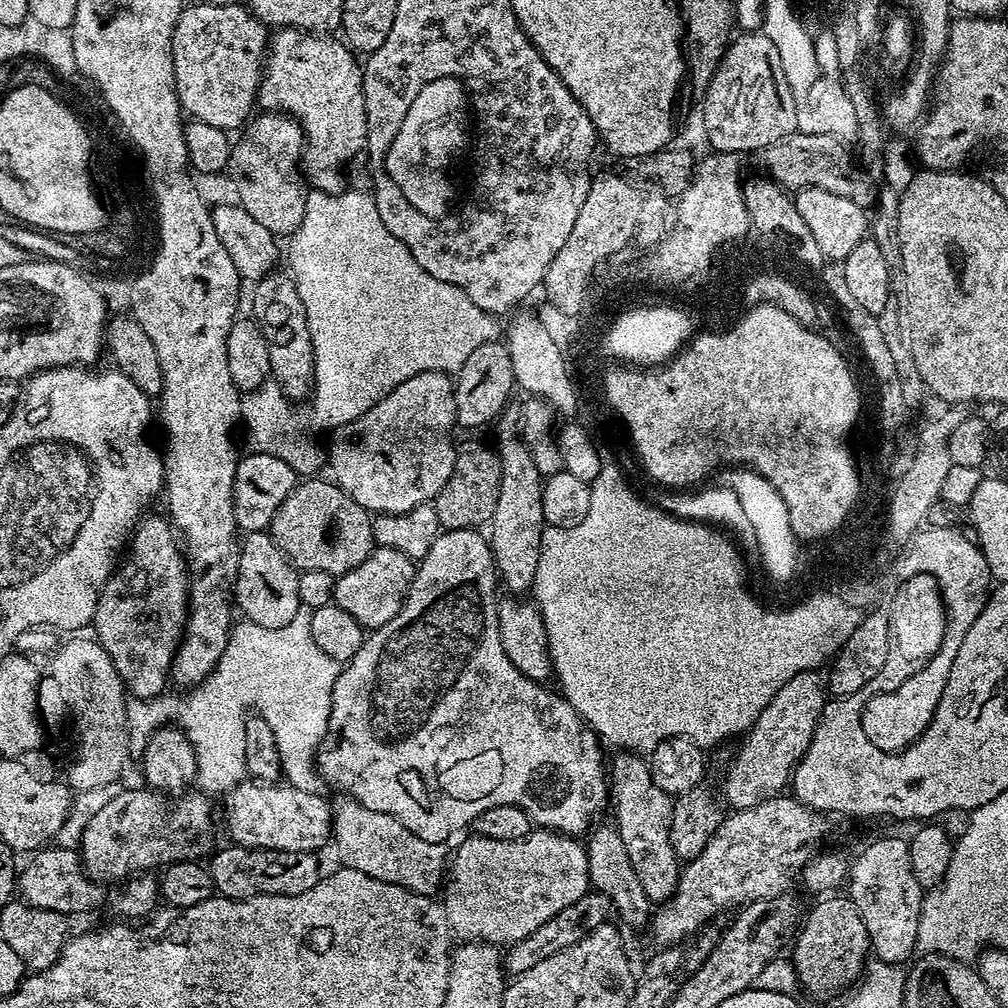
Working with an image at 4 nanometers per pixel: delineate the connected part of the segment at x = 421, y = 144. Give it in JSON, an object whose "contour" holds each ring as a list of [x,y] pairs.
{"contour":[[[443,76],[422,86],[414,102],[408,104],[406,118],[402,118],[402,130],[398,130],[386,154],[384,168],[414,210],[439,218],[453,211],[456,171],[467,148],[469,151],[470,97],[461,80]]]}

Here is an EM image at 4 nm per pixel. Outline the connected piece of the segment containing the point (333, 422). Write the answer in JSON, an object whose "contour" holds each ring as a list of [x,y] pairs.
{"contour":[[[312,190],[305,195],[304,201],[304,217],[298,230],[287,241],[286,260],[288,256],[296,293],[298,298],[302,298],[302,306],[306,306],[306,322],[310,326],[310,342],[314,346],[316,380],[312,383],[308,413],[303,416],[295,412],[293,401],[285,396],[284,391],[275,382],[266,382],[241,399],[240,414],[242,428],[248,431],[247,447],[251,451],[282,458],[286,466],[294,469],[297,477],[312,478],[319,473],[316,471],[320,467],[325,467],[326,452],[312,441],[308,431],[344,428],[382,402],[382,398],[406,382],[406,378],[414,378],[423,372],[456,374],[478,346],[501,339],[502,324],[492,313],[474,306],[458,286],[430,278],[430,274],[414,262],[414,254],[410,254],[410,250],[406,250],[406,246],[398,242],[386,226],[382,226],[378,206],[374,206],[367,191],[345,190],[331,196]]]}

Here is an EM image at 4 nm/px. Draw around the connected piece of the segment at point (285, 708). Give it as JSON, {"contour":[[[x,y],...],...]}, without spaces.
{"contour":[[[301,607],[294,618],[281,628],[267,628],[257,624],[240,622],[228,635],[226,650],[222,650],[222,658],[214,666],[214,670],[202,683],[195,685],[175,700],[169,694],[161,695],[154,700],[129,699],[125,706],[127,729],[130,732],[132,752],[144,755],[148,740],[159,728],[174,721],[175,727],[184,733],[191,742],[196,755],[196,784],[205,793],[219,792],[225,794],[246,776],[246,730],[244,721],[251,712],[259,714],[266,722],[270,722],[270,730],[274,730],[274,742],[280,755],[280,770],[283,779],[295,788],[315,792],[318,788],[318,769],[316,767],[316,751],[324,741],[328,729],[328,719],[332,709],[332,691],[336,679],[340,677],[341,661],[330,658],[318,647],[318,642],[310,634],[310,618],[312,609]]]}

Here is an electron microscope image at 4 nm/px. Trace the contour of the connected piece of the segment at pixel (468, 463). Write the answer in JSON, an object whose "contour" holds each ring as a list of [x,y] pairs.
{"contour":[[[476,440],[459,445],[452,476],[446,482],[446,486],[442,486],[434,501],[441,529],[483,529],[491,521],[494,509],[498,507],[498,490],[501,482],[500,457],[489,445],[487,448]]]}

